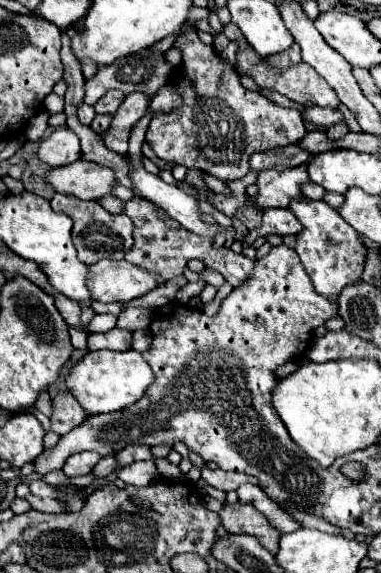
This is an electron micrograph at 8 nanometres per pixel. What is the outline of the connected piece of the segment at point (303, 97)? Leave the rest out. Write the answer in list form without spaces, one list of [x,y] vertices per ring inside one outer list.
[[[264,60],[254,68],[256,84],[262,88],[272,88],[284,94],[286,98],[302,104],[302,106],[330,106],[336,108],[340,104],[336,92],[328,86],[328,82],[308,64],[300,62],[292,68],[286,68],[282,74],[274,74]]]

